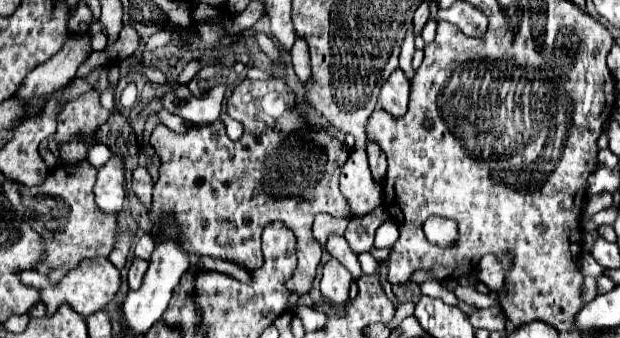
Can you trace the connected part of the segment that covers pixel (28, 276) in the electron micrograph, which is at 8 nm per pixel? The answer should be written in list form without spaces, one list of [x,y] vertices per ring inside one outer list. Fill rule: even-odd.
[[[105,257],[81,261],[79,267],[77,267],[75,271],[67,273],[67,275],[61,279],[59,285],[53,285],[53,283],[47,279],[47,275],[41,275],[41,273],[37,273],[37,271],[23,271],[23,273],[19,273],[19,277],[21,277],[23,283],[33,285],[33,287],[37,287],[37,289],[41,291],[41,297],[43,297],[43,301],[47,303],[46,317],[51,317],[53,313],[55,313],[55,309],[57,309],[63,301],[67,301],[77,313],[81,313],[81,315],[87,317],[87,315],[91,315],[91,313],[95,313],[95,311],[101,311],[107,303],[111,303],[113,297],[115,297],[115,293],[117,293],[119,287],[121,287],[121,273],[119,273],[119,269],[117,269],[109,259],[105,259]]]

